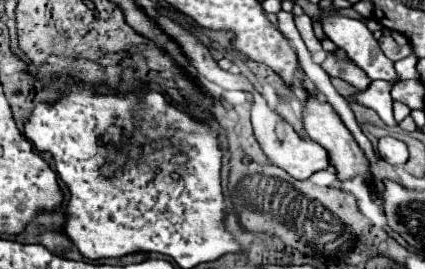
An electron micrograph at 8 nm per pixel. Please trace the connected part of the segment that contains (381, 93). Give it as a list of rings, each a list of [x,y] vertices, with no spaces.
[[[371,81],[371,85],[365,91],[357,91],[353,95],[353,101],[355,103],[361,103],[365,107],[371,107],[385,121],[385,125],[393,127],[393,125],[397,125],[397,121],[393,117],[393,99],[389,95],[393,85],[395,85],[393,81]]]

